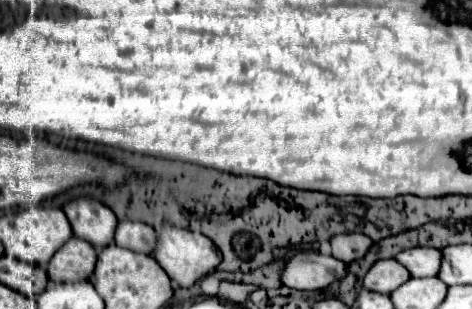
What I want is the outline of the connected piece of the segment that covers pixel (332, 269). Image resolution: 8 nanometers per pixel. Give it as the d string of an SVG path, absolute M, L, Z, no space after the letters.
M300 252L282 272L282 284L296 290L324 290L346 276L346 264L320 252Z

